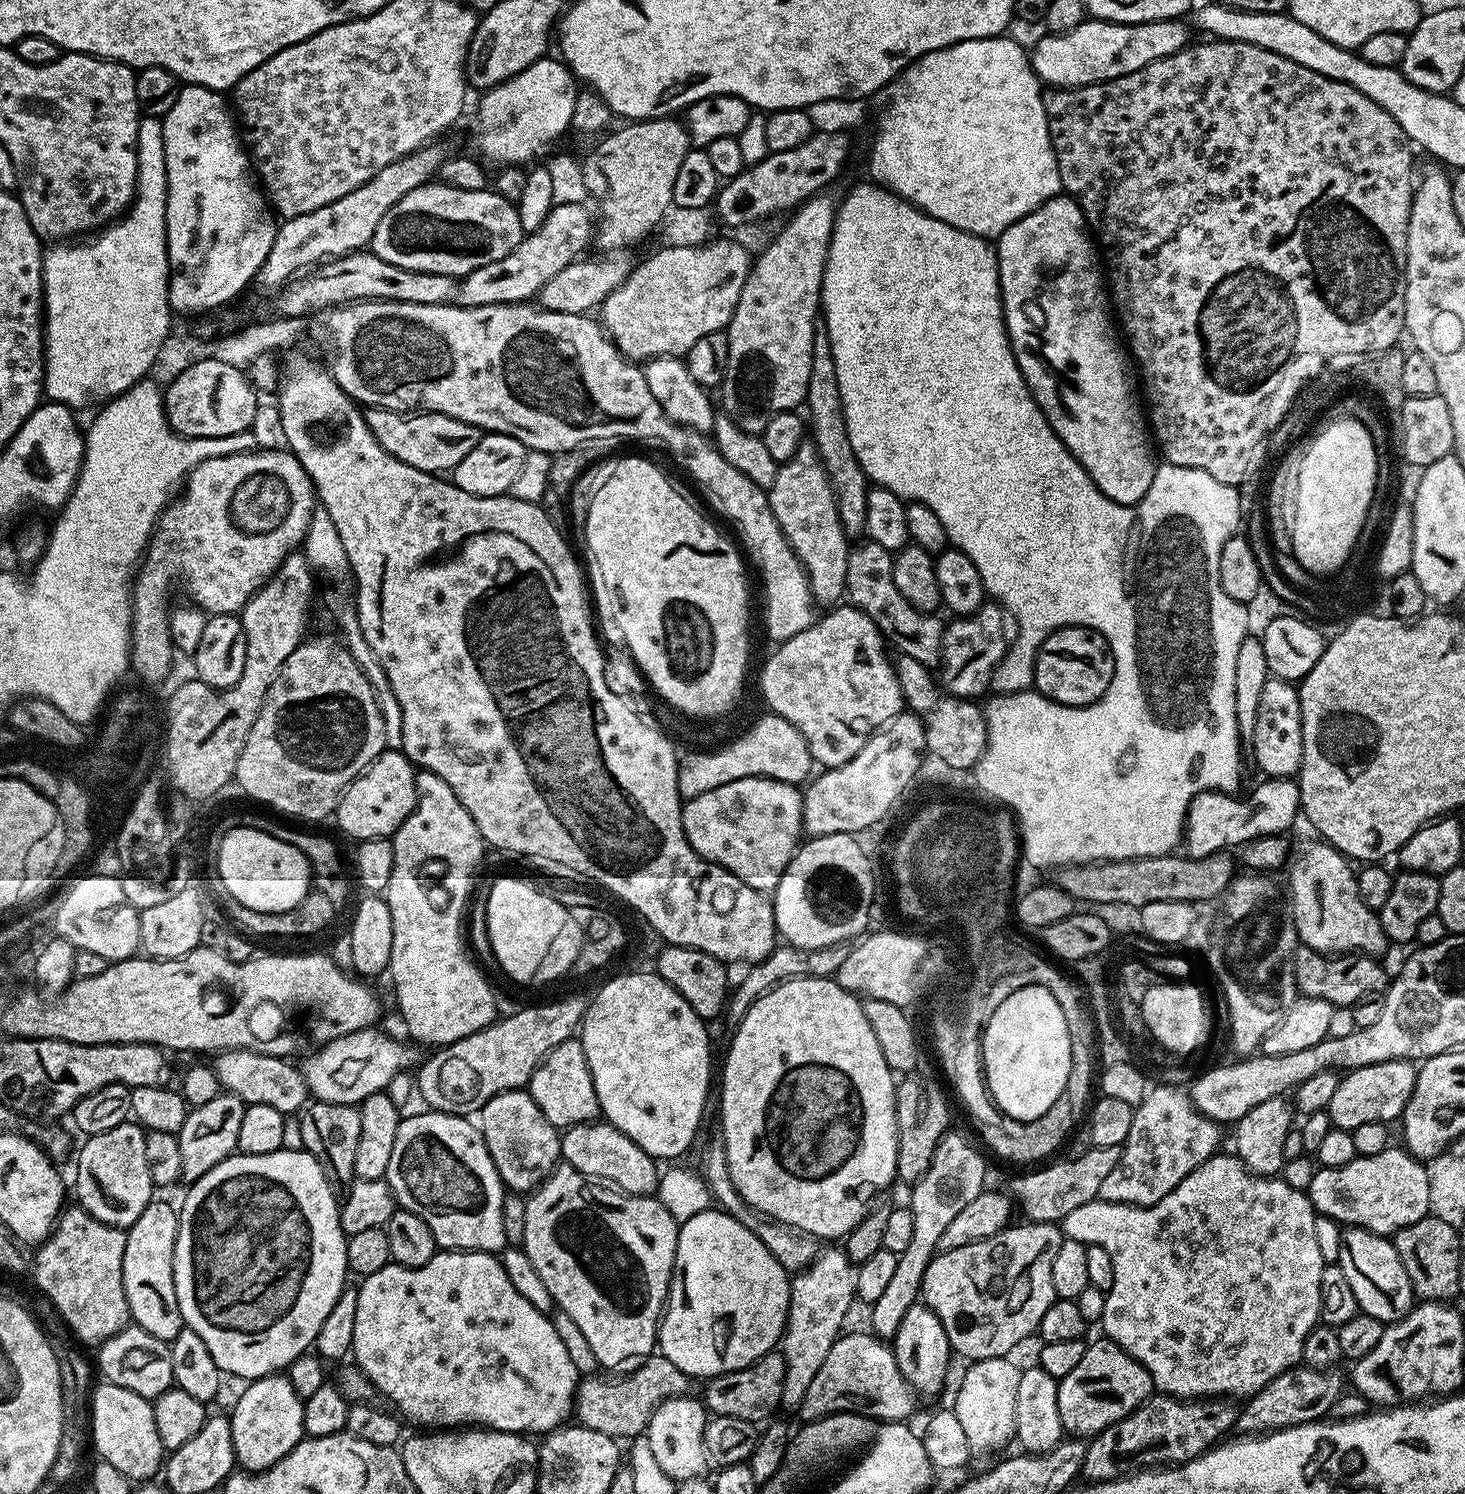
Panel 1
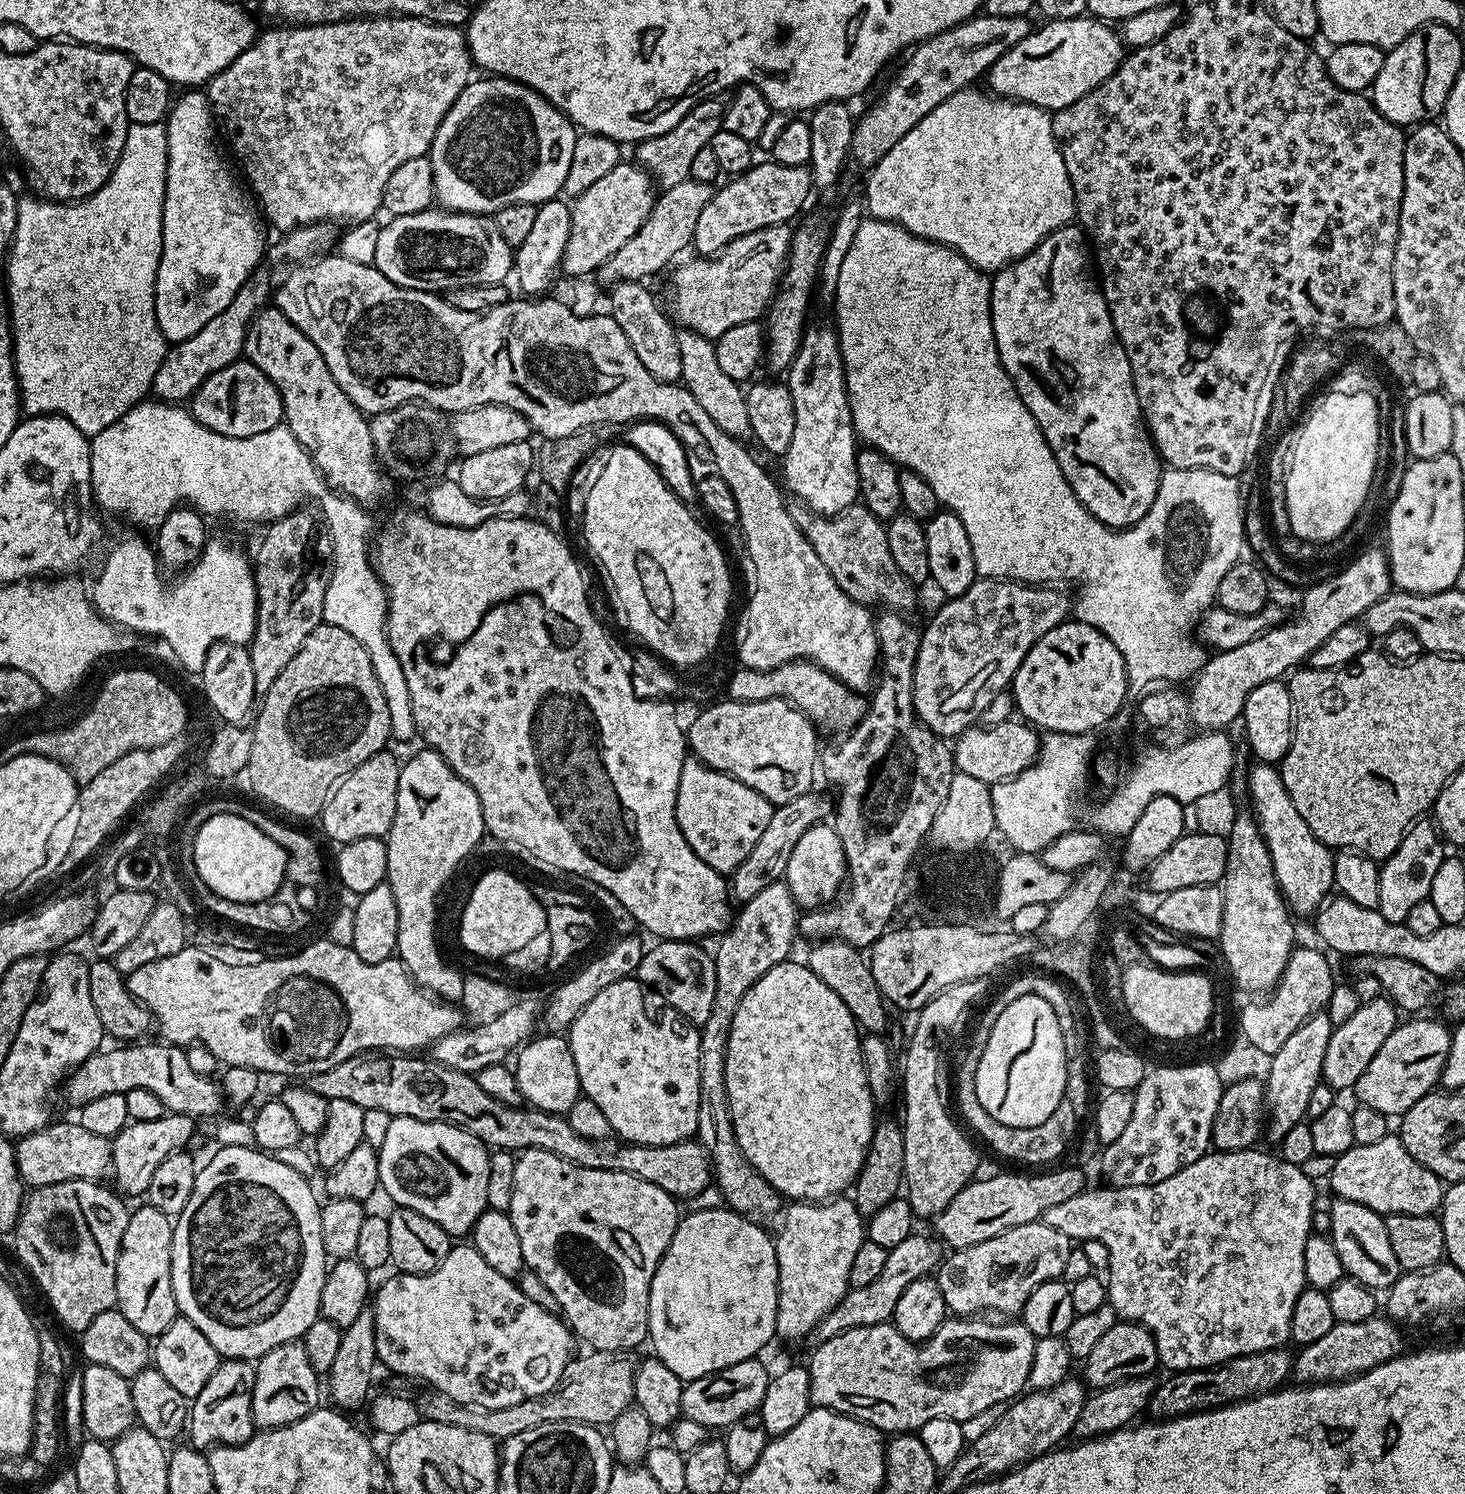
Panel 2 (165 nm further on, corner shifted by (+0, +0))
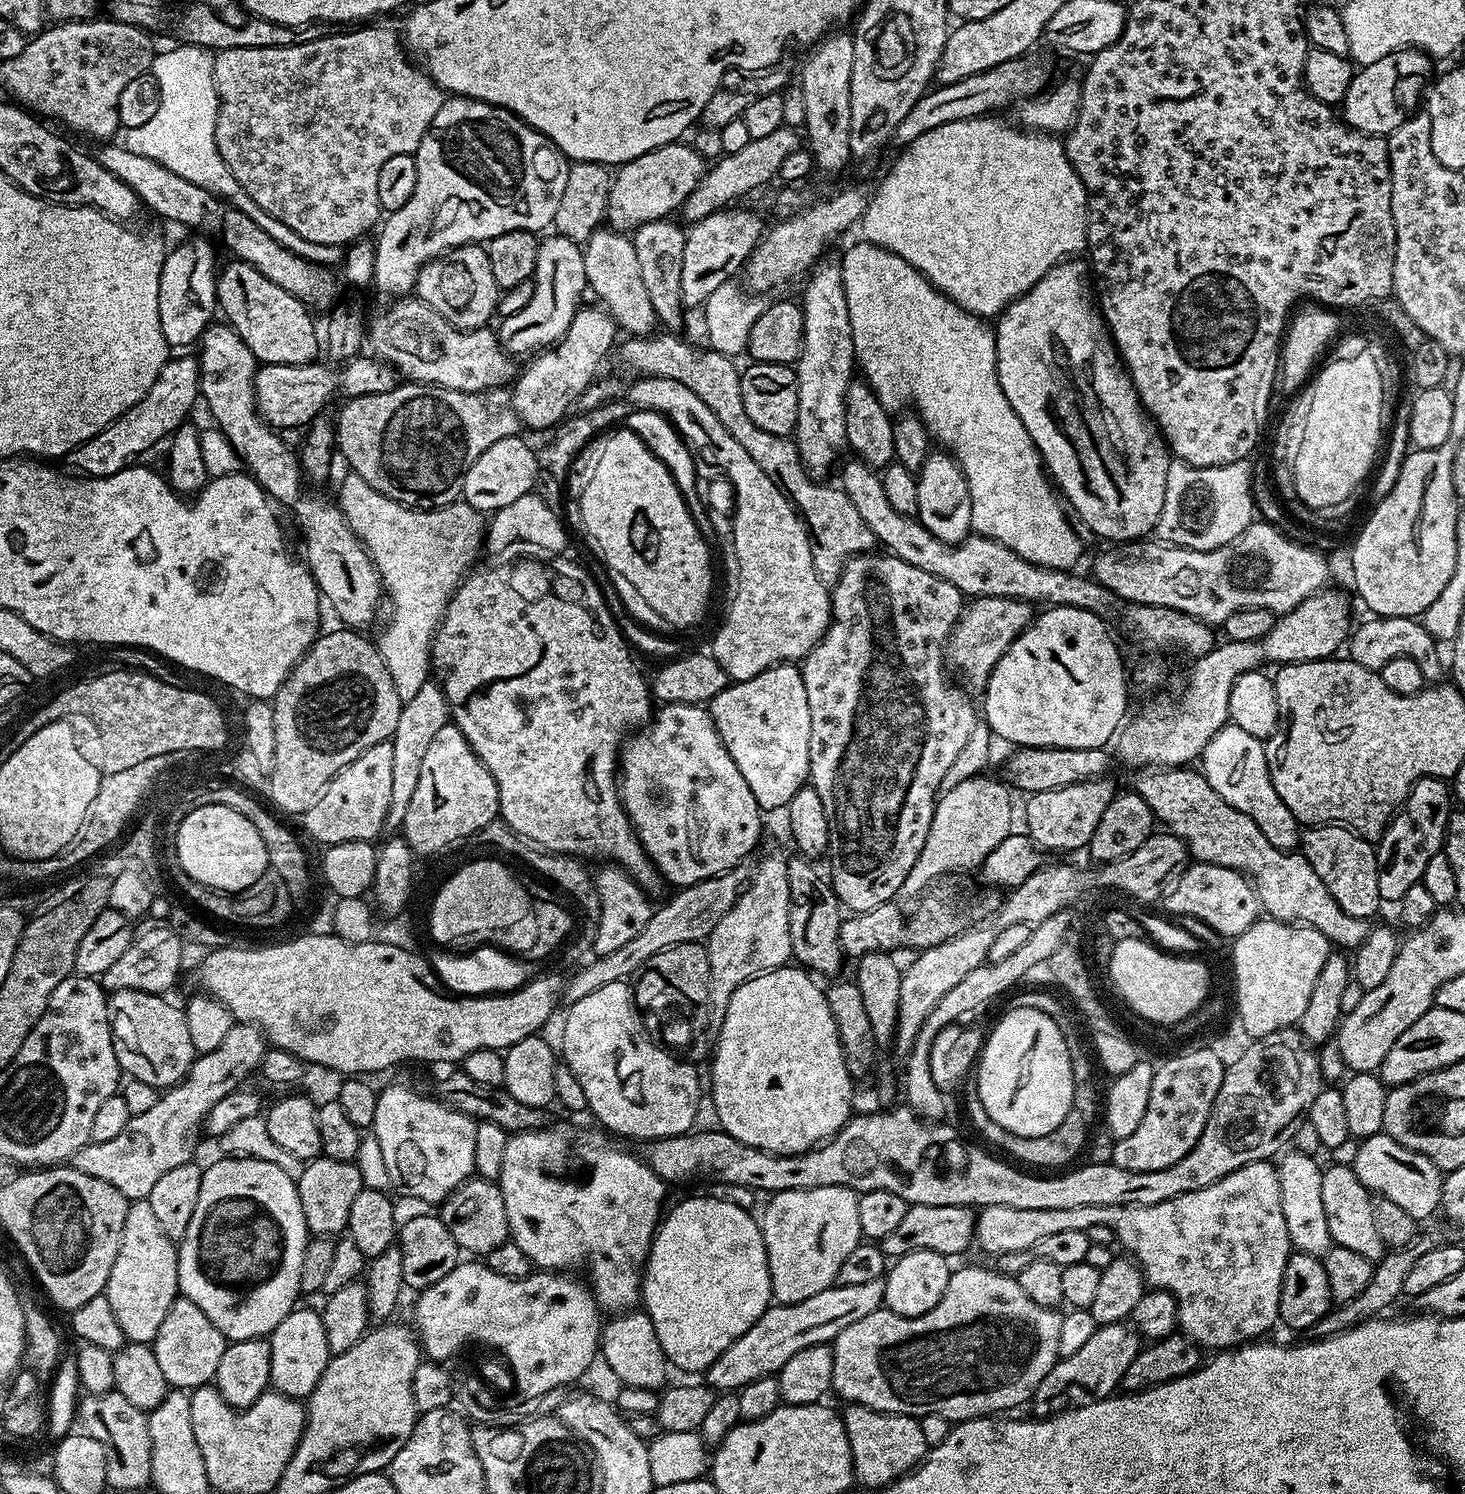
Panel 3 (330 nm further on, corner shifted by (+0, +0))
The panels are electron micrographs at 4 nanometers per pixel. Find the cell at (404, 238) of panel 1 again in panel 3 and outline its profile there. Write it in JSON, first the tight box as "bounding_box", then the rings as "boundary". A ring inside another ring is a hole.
{"bounding_box":[414,244,498,328],"boundary":[[[463,244],[429,260],[416,276],[414,292],[455,328],[483,328],[498,312],[498,287],[484,244]]]}

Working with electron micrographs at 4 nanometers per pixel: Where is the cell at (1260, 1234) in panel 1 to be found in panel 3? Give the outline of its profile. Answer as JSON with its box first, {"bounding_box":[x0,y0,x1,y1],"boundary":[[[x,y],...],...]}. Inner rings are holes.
{"bounding_box":[974,1160,1294,1350],"boundary":[[[1266,1160],[1250,1162],[1230,1174],[1226,1174],[1226,1178],[1222,1178],[1218,1182],[1214,1182],[1210,1186],[1202,1186],[1202,1190],[1190,1190],[1186,1194],[1178,1194],[1174,1198],[1166,1198],[1166,1202],[1158,1202],[1150,1206],[1142,1206],[1141,1204],[1126,1204],[1124,1206],[1074,1206],[1070,1210],[1018,1210],[1017,1208],[1007,1208],[1006,1206],[981,1208],[976,1217],[976,1234],[974,1240],[978,1248],[980,1244],[980,1248],[984,1252],[993,1252],[993,1254],[1002,1252],[1026,1252],[1035,1249],[1036,1244],[1042,1242],[1042,1238],[1050,1238],[1050,1234],[1058,1234],[1062,1230],[1070,1230],[1071,1228],[1087,1230],[1095,1224],[1110,1226],[1110,1230],[1114,1230],[1119,1247],[1124,1247],[1128,1251],[1125,1253],[1131,1254],[1136,1263],[1140,1265],[1140,1270],[1144,1274],[1145,1281],[1153,1289],[1168,1292],[1176,1299],[1179,1331],[1183,1335],[1189,1336],[1196,1344],[1199,1344],[1201,1349],[1227,1350],[1229,1348],[1235,1348],[1239,1345],[1255,1341],[1257,1338],[1263,1337],[1260,1336],[1263,1332],[1270,1331],[1274,1326],[1277,1327],[1280,1318],[1282,1274],[1286,1270],[1286,1262],[1294,1249],[1290,1242],[1290,1234],[1286,1230],[1286,1218],[1282,1218],[1282,1194],[1280,1193],[1280,1183],[1278,1182],[1275,1163]]]}

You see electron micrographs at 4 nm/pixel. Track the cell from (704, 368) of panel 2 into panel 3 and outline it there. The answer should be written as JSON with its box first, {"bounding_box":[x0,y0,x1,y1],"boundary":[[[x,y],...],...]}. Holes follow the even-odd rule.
{"bounding_box":[630,218,686,330],"boundary":[[[665,218],[646,222],[641,228],[631,233],[630,239],[638,254],[638,266],[642,266],[642,282],[646,286],[646,294],[650,298],[650,306],[654,306],[654,314],[665,329],[680,330],[684,324],[686,309],[682,302],[682,254],[686,250],[684,241],[686,232],[682,227],[671,224]]]}

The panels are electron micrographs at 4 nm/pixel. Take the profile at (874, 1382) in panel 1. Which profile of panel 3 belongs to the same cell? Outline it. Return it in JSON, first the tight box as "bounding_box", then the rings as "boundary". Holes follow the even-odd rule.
{"bounding_box":[831,1267,1063,1422],"boundary":[[[995,1267],[992,1268],[956,1268],[952,1273],[946,1294],[934,1306],[934,1310],[926,1310],[918,1318],[906,1318],[902,1314],[894,1314],[890,1309],[881,1306],[866,1318],[851,1323],[846,1330],[842,1330],[835,1340],[831,1342],[832,1353],[834,1354],[834,1374],[832,1375],[832,1392],[840,1395],[848,1404],[861,1404],[870,1410],[889,1412],[890,1414],[902,1414],[903,1416],[929,1416],[938,1414],[949,1422],[961,1420],[973,1420],[979,1416],[995,1417],[997,1414],[1004,1414],[1007,1408],[1016,1408],[1019,1404],[1026,1405],[1031,1401],[1038,1384],[1042,1378],[1050,1373],[1050,1370],[1059,1360],[1058,1340],[1061,1337],[1063,1315],[1057,1309],[1038,1306],[1022,1290],[1019,1279],[1015,1275],[1005,1274]]]}

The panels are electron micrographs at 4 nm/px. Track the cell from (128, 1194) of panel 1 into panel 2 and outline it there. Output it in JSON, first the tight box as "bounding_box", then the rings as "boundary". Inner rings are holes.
{"bounding_box":[110,1112,194,1197],"boundary":[[[174,1112],[166,1114],[154,1122],[131,1121],[120,1133],[111,1137],[110,1176],[111,1179],[116,1179],[115,1187],[125,1197],[143,1197],[150,1186],[150,1178],[154,1178],[154,1170],[158,1170],[158,1162],[165,1160],[171,1152],[183,1149],[187,1145],[184,1143],[192,1136],[192,1124],[194,1124],[193,1117],[184,1116],[181,1112]]]}

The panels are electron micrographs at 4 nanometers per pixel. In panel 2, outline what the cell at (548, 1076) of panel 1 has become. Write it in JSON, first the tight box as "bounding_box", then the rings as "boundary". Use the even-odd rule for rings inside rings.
{"bounding_box":[514,1034,582,1114],"boundary":[[[540,1034],[529,1039],[515,1053],[515,1060],[514,1071],[520,1095],[531,1107],[540,1108],[543,1112],[567,1114],[570,1106],[574,1106],[574,1102],[582,1094],[578,1066],[574,1066],[574,1054],[563,1035]]]}

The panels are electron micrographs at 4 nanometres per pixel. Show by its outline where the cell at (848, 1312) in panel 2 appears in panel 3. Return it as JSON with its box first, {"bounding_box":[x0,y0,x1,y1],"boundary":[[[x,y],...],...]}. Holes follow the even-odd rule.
{"bounding_box":[705,1278,885,1392],"boundary":[[[882,1278],[864,1285],[833,1285],[800,1303],[772,1304],[754,1326],[736,1339],[705,1369],[705,1383],[718,1392],[736,1392],[760,1377],[779,1373],[800,1350],[808,1346],[831,1343],[851,1323],[866,1318],[883,1305],[885,1286]]]}

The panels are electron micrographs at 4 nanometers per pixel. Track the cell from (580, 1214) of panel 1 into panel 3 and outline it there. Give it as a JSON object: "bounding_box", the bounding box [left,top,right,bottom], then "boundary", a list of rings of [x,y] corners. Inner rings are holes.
{"bounding_box":[498,1124,666,1314],"boundary":[[[560,1124],[557,1128],[545,1126],[536,1128],[532,1132],[518,1132],[509,1135],[506,1142],[506,1155],[502,1161],[502,1174],[498,1183],[502,1190],[502,1202],[506,1202],[508,1235],[511,1242],[526,1254],[526,1258],[540,1270],[572,1270],[568,1268],[580,1268],[585,1264],[588,1267],[586,1280],[590,1285],[592,1295],[596,1298],[597,1305],[605,1313],[608,1311],[608,1314],[623,1314],[635,1309],[642,1300],[644,1265],[648,1263],[648,1251],[652,1248],[652,1238],[655,1236],[656,1229],[662,1219],[662,1209],[665,1207],[664,1188],[666,1189],[666,1181],[658,1178],[658,1174],[654,1174],[654,1170],[650,1170],[650,1166],[645,1164],[639,1155],[631,1156],[630,1153],[615,1148],[607,1140],[609,1137],[603,1131],[600,1132],[591,1132],[588,1128],[575,1128],[572,1124]]]}

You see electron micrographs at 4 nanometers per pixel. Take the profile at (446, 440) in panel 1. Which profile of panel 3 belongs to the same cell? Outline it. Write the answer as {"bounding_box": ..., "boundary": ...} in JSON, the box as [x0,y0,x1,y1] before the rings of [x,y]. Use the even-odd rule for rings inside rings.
{"bounding_box":[511,306,618,429],"boundary":[[[581,306],[560,343],[539,353],[531,361],[533,364],[525,372],[523,369],[511,385],[512,405],[525,429],[556,428],[573,411],[572,403],[579,396],[583,397],[597,379],[600,363],[607,358],[612,343],[613,348],[617,343],[618,329],[616,321],[603,307],[595,307]]]}

